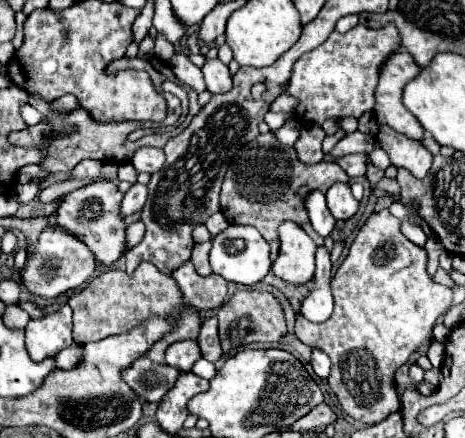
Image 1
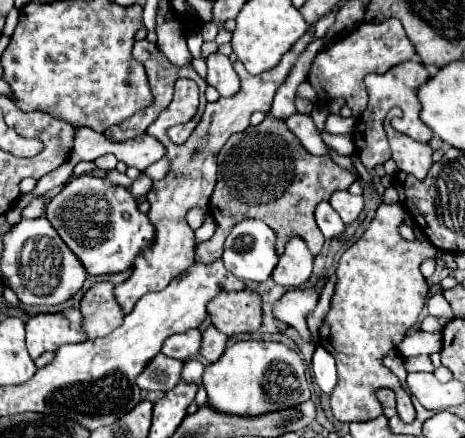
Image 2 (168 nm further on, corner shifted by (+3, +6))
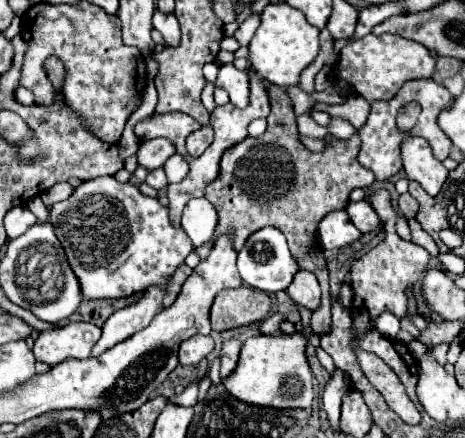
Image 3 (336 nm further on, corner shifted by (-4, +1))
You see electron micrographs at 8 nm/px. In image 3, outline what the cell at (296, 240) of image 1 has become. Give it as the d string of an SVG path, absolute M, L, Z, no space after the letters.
M298 269L292 283L288 285L286 293L290 295L292 301L296 301L298 305L314 311L320 305L320 287L318 287L318 279L312 271L306 269Z

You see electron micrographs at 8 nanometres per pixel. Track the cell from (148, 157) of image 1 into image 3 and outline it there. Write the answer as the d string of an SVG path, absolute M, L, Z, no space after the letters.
M148 139L140 143L140 149L136 153L138 165L142 165L148 171L164 167L164 163L176 153L174 145L168 143L168 139Z

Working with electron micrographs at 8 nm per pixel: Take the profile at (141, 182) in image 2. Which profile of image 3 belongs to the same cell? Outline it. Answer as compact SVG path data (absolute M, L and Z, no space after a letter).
M158 169L158 171L152 171L152 173L148 173L148 177L146 177L146 183L150 185L150 187L154 187L154 189L164 189L166 185L168 185L168 181L166 181L166 175L164 175L164 169Z

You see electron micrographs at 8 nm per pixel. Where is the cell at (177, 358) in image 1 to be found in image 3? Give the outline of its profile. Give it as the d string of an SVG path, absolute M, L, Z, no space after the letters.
M192 335L180 345L178 359L182 365L198 365L210 351L214 349L212 337L206 335Z

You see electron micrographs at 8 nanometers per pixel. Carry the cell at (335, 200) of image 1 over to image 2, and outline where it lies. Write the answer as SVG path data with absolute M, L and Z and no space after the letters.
M339 190L331 196L331 206L337 210L345 224L351 224L359 218L363 210L363 196L353 196L347 190Z

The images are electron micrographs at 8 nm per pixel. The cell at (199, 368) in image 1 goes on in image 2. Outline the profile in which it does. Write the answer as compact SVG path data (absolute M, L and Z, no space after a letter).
M189 360L189 362L185 362L185 366L183 366L181 378L183 378L185 382L201 384L201 374L203 374L203 364L197 362L197 360Z

